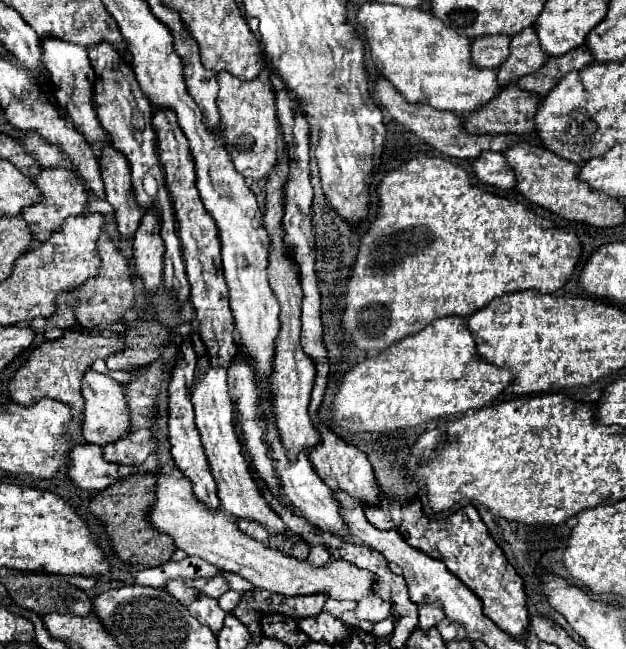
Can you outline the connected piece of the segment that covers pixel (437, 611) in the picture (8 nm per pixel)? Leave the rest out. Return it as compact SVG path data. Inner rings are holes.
M423 605L423 607L419 607L419 627L423 631L437 625L441 619L445 619L445 613L443 613L441 605Z

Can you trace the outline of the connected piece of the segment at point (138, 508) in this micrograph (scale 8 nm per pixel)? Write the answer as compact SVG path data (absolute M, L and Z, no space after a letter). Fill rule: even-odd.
M153 469L151 473L127 475L125 479L119 479L111 487L107 487L99 495L95 495L95 499L89 505L91 513L97 515L105 523L107 535L111 537L117 557L131 565L141 563L141 565L149 565L149 567L159 567L159 565L167 563L177 549L173 539L169 535L157 531L151 525L151 521L147 519L149 509L155 501L155 481L157 481L155 473L159 473L159 469Z

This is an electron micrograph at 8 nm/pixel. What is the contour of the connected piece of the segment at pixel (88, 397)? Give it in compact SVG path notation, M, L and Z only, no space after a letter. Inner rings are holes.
M89 369L83 377L83 397L85 397L85 409L83 409L83 437L99 447L111 445L123 437L129 435L131 429L131 409L129 401L125 399L123 385L113 381L109 375L101 375L93 369Z

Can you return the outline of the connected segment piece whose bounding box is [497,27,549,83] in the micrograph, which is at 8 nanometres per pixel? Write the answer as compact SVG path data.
M527 27L511 37L511 55L499 67L499 83L515 83L519 77L535 73L547 59L549 55L541 49L537 31Z

